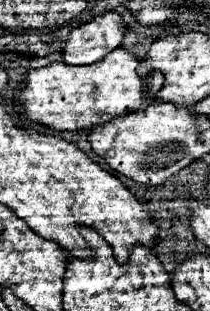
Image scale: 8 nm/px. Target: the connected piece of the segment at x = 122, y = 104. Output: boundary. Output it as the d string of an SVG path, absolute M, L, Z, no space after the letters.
M118 47L94 65L68 65L50 63L42 69L30 69L26 75L26 85L18 93L18 111L24 119L42 123L58 131L78 131L92 129L100 123L112 121L114 117L130 115L142 111L154 101L156 93L164 85L164 75L150 71L146 81L136 73L140 59L136 59L128 49Z

